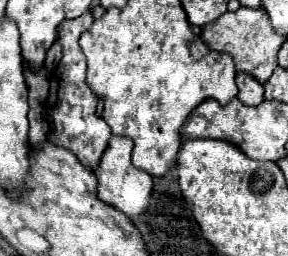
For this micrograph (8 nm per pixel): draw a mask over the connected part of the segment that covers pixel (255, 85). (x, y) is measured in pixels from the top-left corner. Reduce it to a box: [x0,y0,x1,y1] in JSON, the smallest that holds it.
[236,72,264,106]

